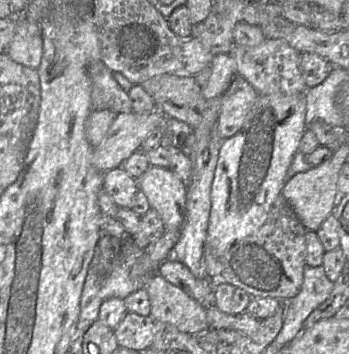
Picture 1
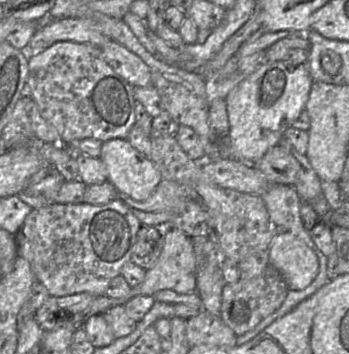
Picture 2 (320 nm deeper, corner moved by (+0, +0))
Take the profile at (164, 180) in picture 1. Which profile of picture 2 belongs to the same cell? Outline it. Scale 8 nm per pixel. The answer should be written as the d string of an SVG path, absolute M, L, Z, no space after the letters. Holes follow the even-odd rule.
M127 139L102 142L100 160L108 172L108 181L119 193L133 200L148 199L162 180L151 159L135 149Z

